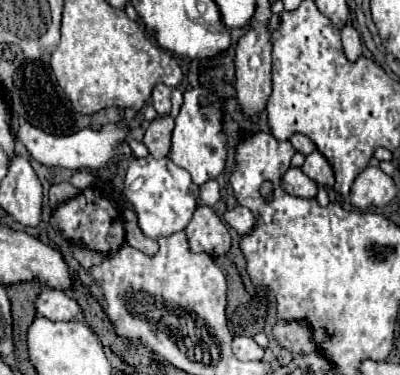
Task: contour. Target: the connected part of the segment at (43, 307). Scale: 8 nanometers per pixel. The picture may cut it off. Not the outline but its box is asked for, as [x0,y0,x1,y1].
[35,287,81,321]

